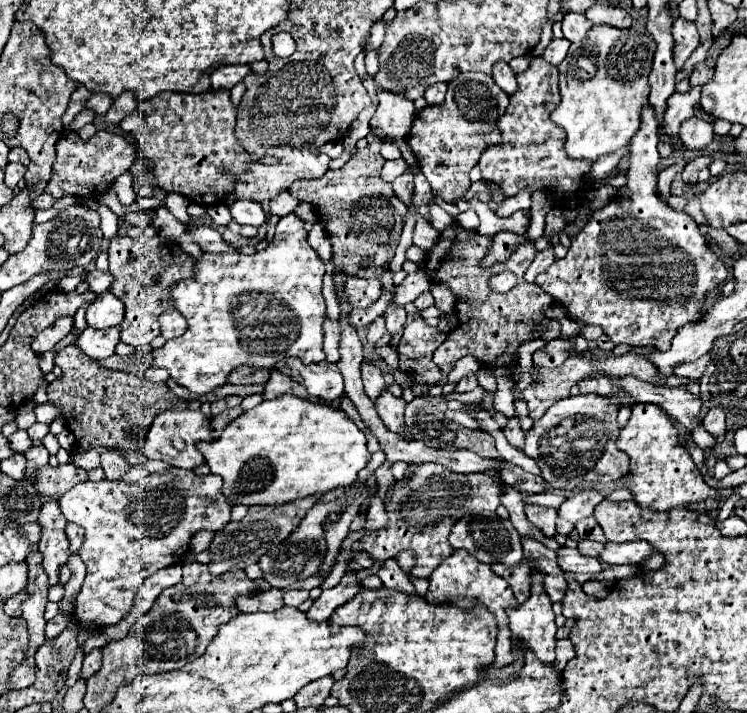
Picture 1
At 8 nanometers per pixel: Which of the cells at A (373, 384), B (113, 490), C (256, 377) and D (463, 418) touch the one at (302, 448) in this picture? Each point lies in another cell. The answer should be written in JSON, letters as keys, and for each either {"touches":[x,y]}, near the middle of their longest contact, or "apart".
{"A":"apart","B":{"touches":[221,487]},"C":"apart","D":"apart"}

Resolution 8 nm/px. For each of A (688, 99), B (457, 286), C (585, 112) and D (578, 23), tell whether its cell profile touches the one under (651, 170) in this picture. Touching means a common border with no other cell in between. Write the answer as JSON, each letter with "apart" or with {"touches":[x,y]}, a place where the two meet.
{"A":{"touches":[657,132]},"B":{"touches":[545,292]},"C":{"touches":[639,121]},"D":"apart"}

